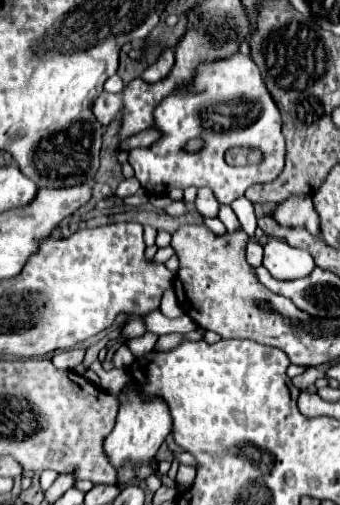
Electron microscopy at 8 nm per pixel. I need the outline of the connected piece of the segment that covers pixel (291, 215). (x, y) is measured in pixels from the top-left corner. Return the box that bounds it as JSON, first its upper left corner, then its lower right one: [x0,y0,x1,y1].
[269,195,321,235]

